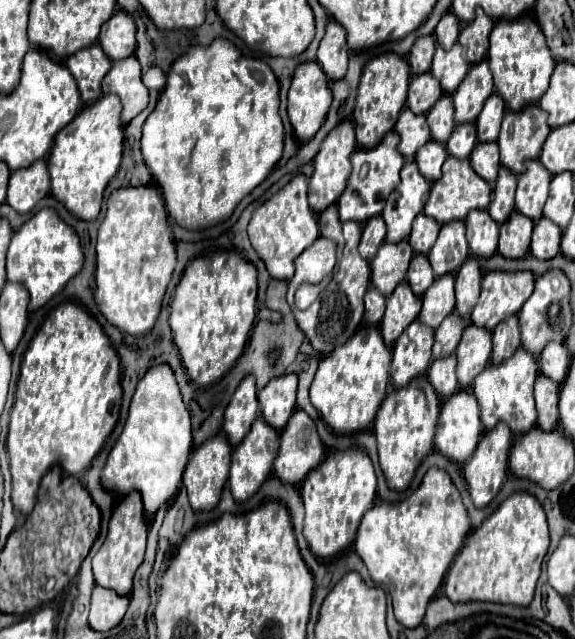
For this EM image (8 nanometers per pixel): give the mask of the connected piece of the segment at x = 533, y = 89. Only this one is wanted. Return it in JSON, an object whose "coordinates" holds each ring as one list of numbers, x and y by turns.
{"coordinates":[[520,16,518,20,498,20,494,24,494,32,490,32,488,62,494,74,496,92,510,110,518,110,524,104,536,104,546,92,554,70,554,58,546,46,546,36,542,36,538,22,530,16]]}

